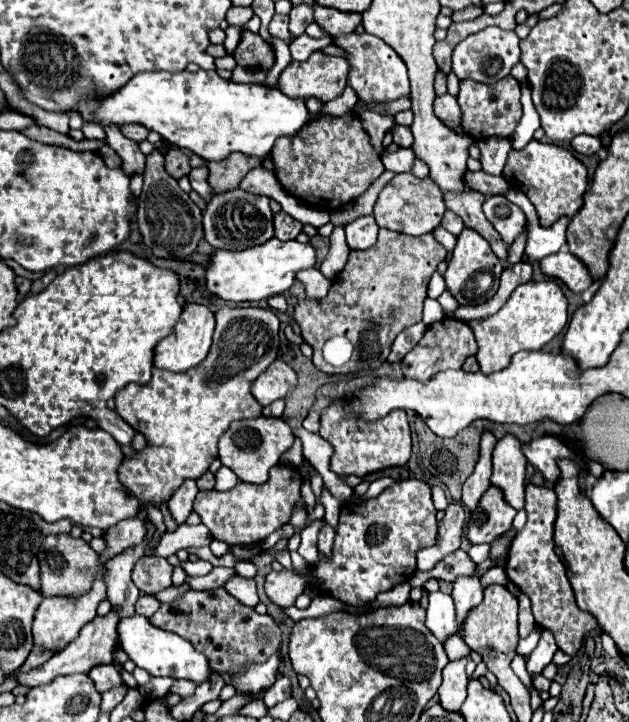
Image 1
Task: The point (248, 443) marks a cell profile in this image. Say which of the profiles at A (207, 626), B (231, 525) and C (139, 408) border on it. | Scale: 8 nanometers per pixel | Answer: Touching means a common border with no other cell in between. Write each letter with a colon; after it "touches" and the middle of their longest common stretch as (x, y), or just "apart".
A: apart
B: touches (262, 482)
C: touches (228, 428)

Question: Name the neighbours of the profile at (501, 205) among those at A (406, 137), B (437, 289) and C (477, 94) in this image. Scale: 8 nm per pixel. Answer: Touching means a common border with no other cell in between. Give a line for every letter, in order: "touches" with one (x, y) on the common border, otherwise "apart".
A: apart
B: apart
C: apart

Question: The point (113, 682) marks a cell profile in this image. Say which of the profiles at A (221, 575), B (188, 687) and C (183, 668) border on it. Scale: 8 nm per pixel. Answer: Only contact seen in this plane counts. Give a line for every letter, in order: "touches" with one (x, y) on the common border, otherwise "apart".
A: apart
B: apart
C: apart

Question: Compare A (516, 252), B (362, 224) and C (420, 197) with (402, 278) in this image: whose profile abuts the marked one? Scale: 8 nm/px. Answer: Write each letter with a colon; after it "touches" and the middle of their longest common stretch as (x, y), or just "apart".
A: apart
B: touches (369, 247)
C: touches (404, 232)

